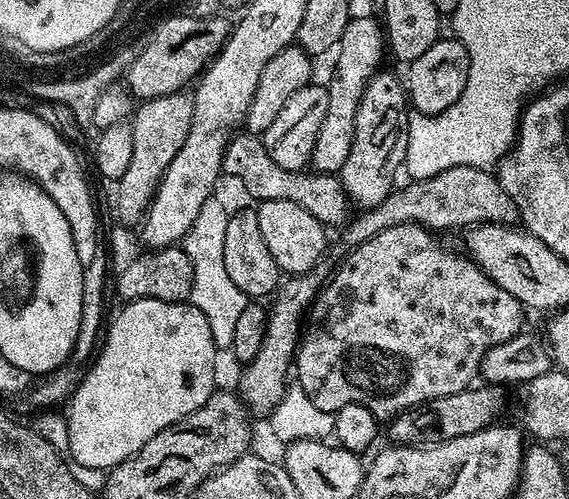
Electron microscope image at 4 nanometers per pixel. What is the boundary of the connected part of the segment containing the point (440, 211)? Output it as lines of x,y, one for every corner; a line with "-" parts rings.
482,166
449,168
445,172
437,172
437,176
432,178
420,178
408,183
404,190
392,190
389,196
385,196
385,200
381,200
381,204
363,210
356,222
350,221
343,230
347,230
343,234
344,240
356,247
365,239
377,236
377,232
402,222
416,222
433,232
440,232
455,230
458,226
481,226
484,222
511,224
519,216
519,210
513,204
509,192
501,188
498,177

